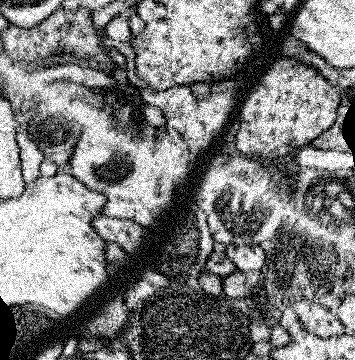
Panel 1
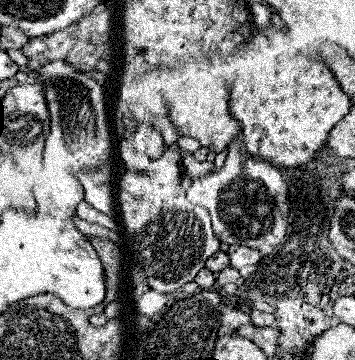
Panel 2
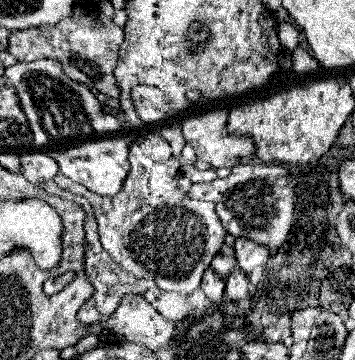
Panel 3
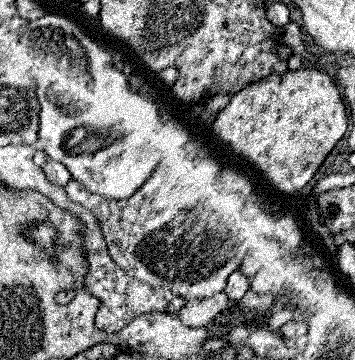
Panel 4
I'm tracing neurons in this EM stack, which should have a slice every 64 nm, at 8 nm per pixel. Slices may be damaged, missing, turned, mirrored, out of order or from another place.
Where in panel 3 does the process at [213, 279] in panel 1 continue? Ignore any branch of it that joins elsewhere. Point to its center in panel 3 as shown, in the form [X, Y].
[214, 288]

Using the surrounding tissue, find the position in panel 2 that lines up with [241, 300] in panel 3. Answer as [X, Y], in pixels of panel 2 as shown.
[228, 286]

